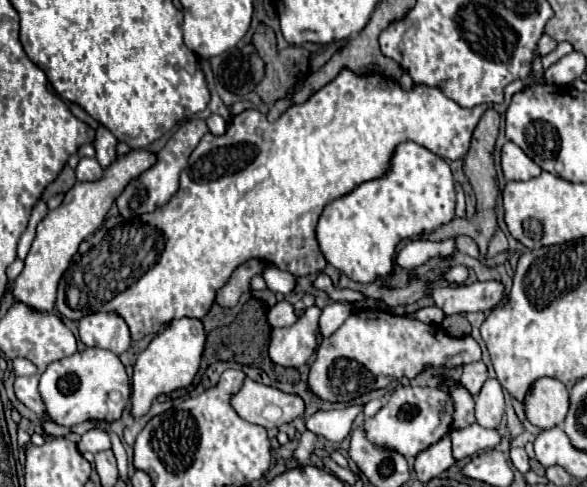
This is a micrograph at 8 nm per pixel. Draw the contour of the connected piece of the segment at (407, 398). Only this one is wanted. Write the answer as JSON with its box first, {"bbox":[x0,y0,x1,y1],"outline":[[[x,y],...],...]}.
{"bbox":[363,387,453,457],"outline":[[[397,387],[389,397],[387,405],[371,419],[365,419],[363,431],[367,439],[377,447],[387,447],[403,457],[415,457],[439,441],[451,427],[453,407],[447,393],[439,387]]]}

